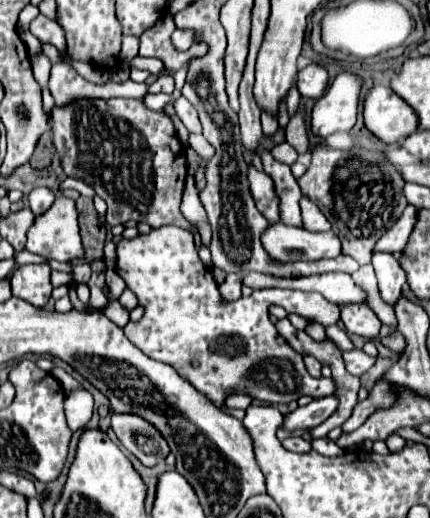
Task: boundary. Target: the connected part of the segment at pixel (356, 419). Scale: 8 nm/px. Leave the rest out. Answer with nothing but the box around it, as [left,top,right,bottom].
[342,380,396,432]

